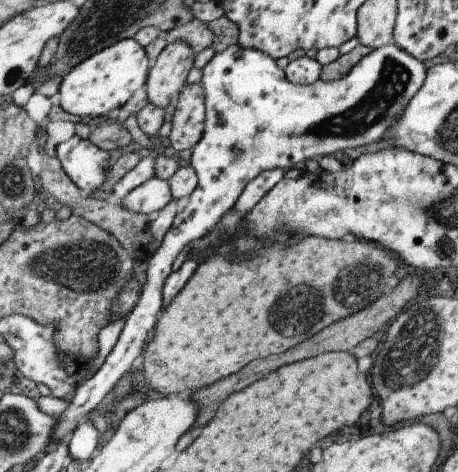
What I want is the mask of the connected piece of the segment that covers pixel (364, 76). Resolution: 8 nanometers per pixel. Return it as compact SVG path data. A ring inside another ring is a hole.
M394 43L389 45L378 47L377 49L372 49L366 56L363 56L342 78L331 80L331 81L321 81L318 79L316 82L313 82L309 85L299 85L292 84L286 80L284 71L276 65L276 61L272 60L269 56L262 54L262 52L254 49L245 49L238 44L230 45L228 48L225 48L222 52L214 53L212 58L201 68L201 86L204 95L205 102L205 121L204 129L202 131L202 136L198 139L198 142L191 148L191 159L189 160L190 166L194 169L197 185L194 190L181 202L178 210L176 211L174 218L172 219L171 225L168 227L168 230L164 233L161 243L155 248L155 251L150 254L149 258L146 260L146 270L145 270L145 281L141 288L136 306L127 314L125 318L125 323L123 325L120 334L118 335L117 341L112 347L111 351L105 357L102 365L97 369L97 371L89 378L81 382L77 386L73 397L69 401L69 407L57 418L57 422L53 427L53 434L51 435L50 444L58 442L61 439L67 438L68 434L75 428L75 426L84 421L88 410L92 410L108 396L111 392L111 389L115 387L117 381L125 373L129 372L129 369L134 368L135 363L142 357L140 352L143 352L145 344L148 342L149 333L155 325L158 314L160 314L161 307L163 306L163 296L161 295L161 288L163 287L166 277L172 272L172 261L174 257L180 252L181 248L187 243L192 241L197 241L204 237L207 233L210 233L214 228L215 224L218 222L218 219L227 212L228 209L232 208L233 204L236 202L238 195L242 192L244 185L251 179L254 178L257 174L260 174L262 170L270 169L282 169L296 167L302 160L306 160L310 157L319 158L324 155L334 155L334 152L338 150L346 150L346 148L358 148L358 146L366 146L366 144L374 144L382 140L385 136L385 132L392 127L395 122L399 119L399 116L402 116L404 108L406 108L407 102L416 94L416 91L419 89L419 86L424 82L424 77L426 74L426 69L422 61L415 59L413 56L410 56L408 53L400 50Z

